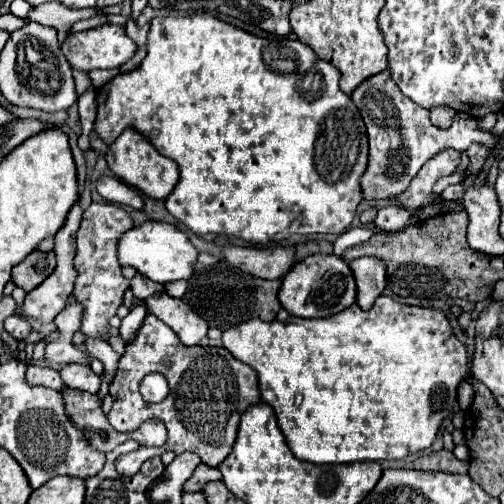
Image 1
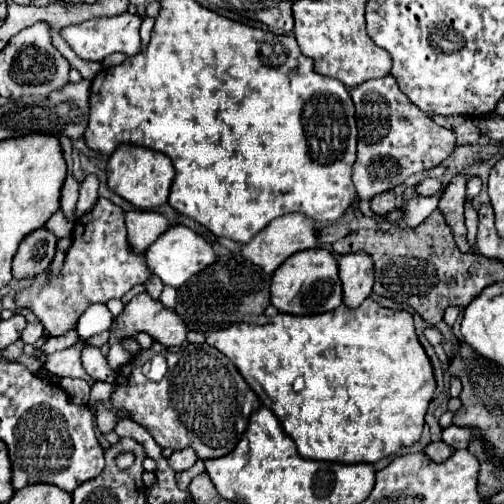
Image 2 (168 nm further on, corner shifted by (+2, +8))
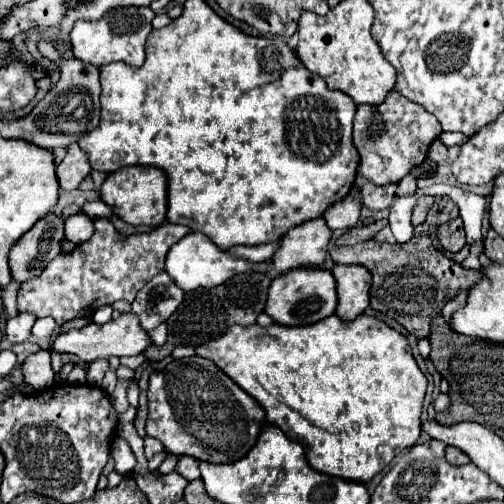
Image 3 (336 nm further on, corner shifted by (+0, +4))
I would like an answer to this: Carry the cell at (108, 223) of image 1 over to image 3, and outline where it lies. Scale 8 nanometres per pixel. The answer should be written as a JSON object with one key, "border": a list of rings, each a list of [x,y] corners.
{"border":[[[99,218],[95,220],[95,234],[79,244],[73,252],[69,254],[59,254],[57,258],[53,258],[47,268],[41,272],[41,276],[37,276],[35,280],[23,282],[17,294],[17,306],[19,312],[33,312],[37,318],[41,316],[51,316],[59,326],[63,326],[65,322],[77,318],[77,316],[93,316],[97,308],[105,306],[105,304],[113,304],[117,300],[127,300],[133,302],[137,292],[159,272],[165,270],[165,258],[169,248],[179,242],[183,236],[187,236],[191,230],[187,226],[177,226],[177,224],[163,224],[159,228],[155,228],[153,232],[147,234],[133,234],[133,236],[121,236],[113,224],[107,218]]]}

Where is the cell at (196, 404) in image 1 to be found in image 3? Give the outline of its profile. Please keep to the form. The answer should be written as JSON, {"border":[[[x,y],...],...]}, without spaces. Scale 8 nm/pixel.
{"border":[[[191,356],[169,362],[149,378],[147,436],[159,438],[167,452],[193,456],[195,460],[229,464],[241,460],[257,442],[265,424],[265,412],[227,374],[209,360]]]}

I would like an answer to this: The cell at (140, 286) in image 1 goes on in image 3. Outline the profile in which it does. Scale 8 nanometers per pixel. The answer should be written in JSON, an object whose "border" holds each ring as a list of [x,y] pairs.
{"border":[[[161,272],[139,290],[137,298],[133,300],[131,312],[139,318],[141,328],[149,332],[161,322],[167,322],[167,318],[179,308],[183,298],[185,294],[173,282],[173,278],[167,272]]]}

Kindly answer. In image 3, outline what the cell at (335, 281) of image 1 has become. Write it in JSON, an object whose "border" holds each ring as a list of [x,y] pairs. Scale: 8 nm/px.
{"border":[[[299,268],[285,272],[271,282],[265,314],[271,316],[273,322],[281,326],[305,326],[331,316],[335,312],[335,306],[337,306],[337,292],[333,274],[329,270]]]}

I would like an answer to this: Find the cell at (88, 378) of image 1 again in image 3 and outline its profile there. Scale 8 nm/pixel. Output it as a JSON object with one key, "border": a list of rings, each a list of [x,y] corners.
{"border":[[[39,350],[37,354],[27,356],[21,366],[21,372],[23,372],[25,384],[31,384],[39,392],[49,388],[49,384],[55,378],[55,372],[51,370],[51,364],[49,364],[49,352],[45,350]]]}

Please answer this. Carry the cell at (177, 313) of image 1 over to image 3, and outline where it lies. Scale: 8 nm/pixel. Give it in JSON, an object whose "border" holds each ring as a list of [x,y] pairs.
{"border":[[[119,314],[117,320],[109,320],[105,324],[89,324],[81,330],[69,330],[65,334],[59,334],[55,336],[53,344],[51,344],[51,352],[57,352],[57,354],[75,354],[81,362],[85,364],[91,364],[99,358],[109,358],[109,356],[117,356],[117,358],[123,358],[123,356],[135,356],[139,352],[143,352],[145,348],[149,348],[151,342],[149,342],[149,336],[143,328],[139,328],[139,322],[135,320],[135,316],[131,314]]]}

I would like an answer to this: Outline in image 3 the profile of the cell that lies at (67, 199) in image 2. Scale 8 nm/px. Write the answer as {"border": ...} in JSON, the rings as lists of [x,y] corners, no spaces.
{"border":[[[69,144],[67,146],[67,156],[63,162],[57,166],[57,178],[59,186],[63,190],[75,190],[77,184],[91,172],[91,164],[87,154],[79,148],[79,144]]]}

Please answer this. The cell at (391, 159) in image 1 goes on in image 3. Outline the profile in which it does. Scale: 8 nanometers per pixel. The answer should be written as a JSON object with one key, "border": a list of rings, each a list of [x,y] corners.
{"border":[[[395,90],[389,92],[387,100],[379,108],[369,108],[365,104],[357,106],[353,120],[353,144],[361,154],[361,174],[379,186],[399,182],[413,168],[423,164],[431,142],[439,138],[439,134],[441,128],[435,116]]]}

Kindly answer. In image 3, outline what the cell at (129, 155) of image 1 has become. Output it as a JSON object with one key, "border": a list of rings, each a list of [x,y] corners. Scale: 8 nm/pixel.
{"border":[[[123,168],[107,176],[101,186],[101,200],[131,226],[161,226],[167,212],[167,188],[163,184],[163,172],[157,168]]]}

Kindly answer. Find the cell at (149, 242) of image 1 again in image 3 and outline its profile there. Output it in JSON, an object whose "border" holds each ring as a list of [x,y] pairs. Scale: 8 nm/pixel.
{"border":[[[191,232],[183,240],[179,240],[179,244],[175,244],[175,248],[171,248],[171,252],[167,254],[165,270],[169,272],[169,276],[173,276],[173,280],[179,284],[179,288],[183,288],[185,292],[191,292],[197,288],[213,288],[213,286],[225,284],[235,274],[243,274],[243,272],[251,272],[251,270],[265,272],[265,262],[257,264],[257,268],[255,268],[255,266],[251,266],[251,262],[247,262],[239,256],[233,256],[225,250],[219,250],[205,234]]]}

